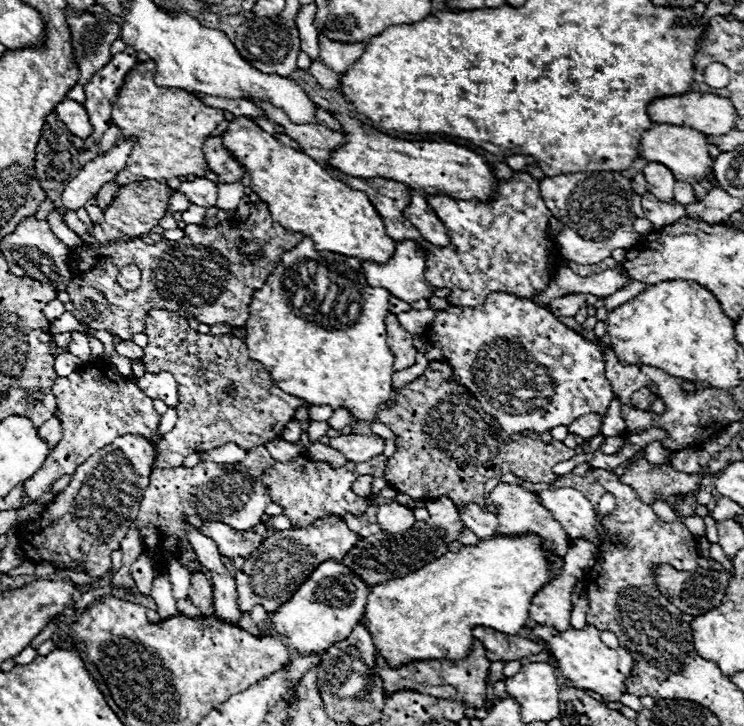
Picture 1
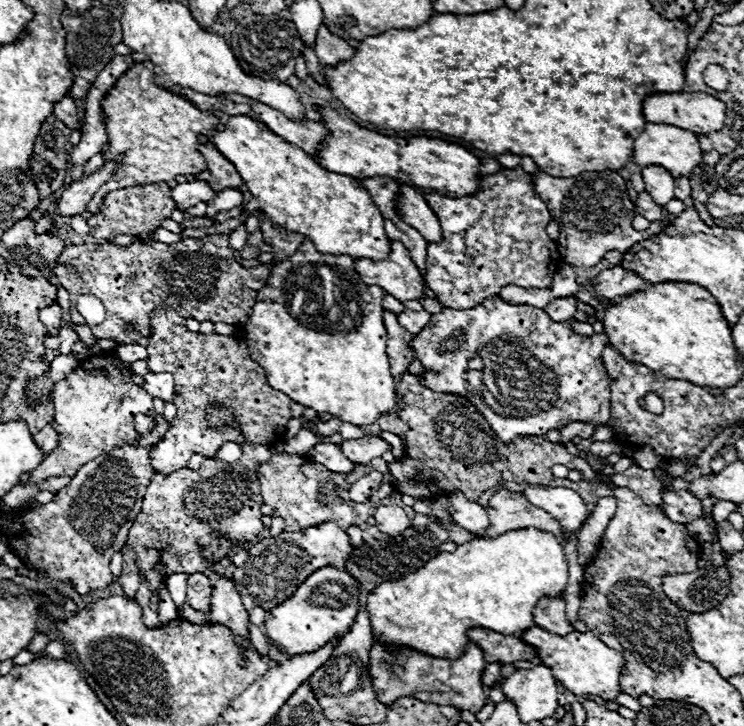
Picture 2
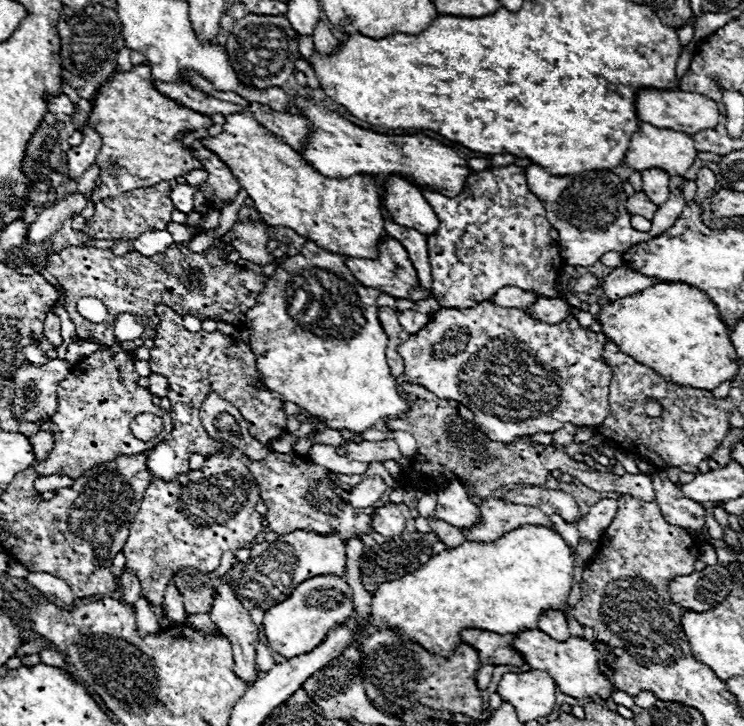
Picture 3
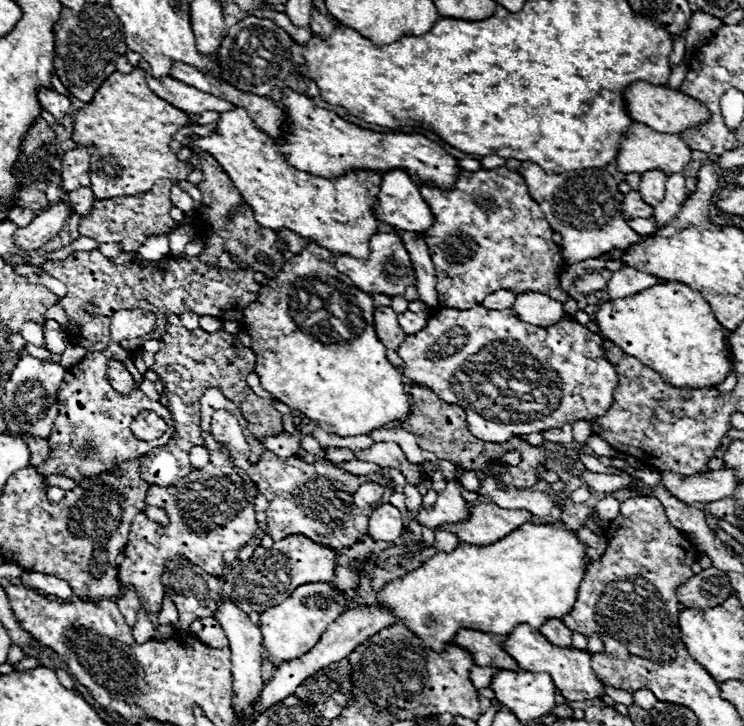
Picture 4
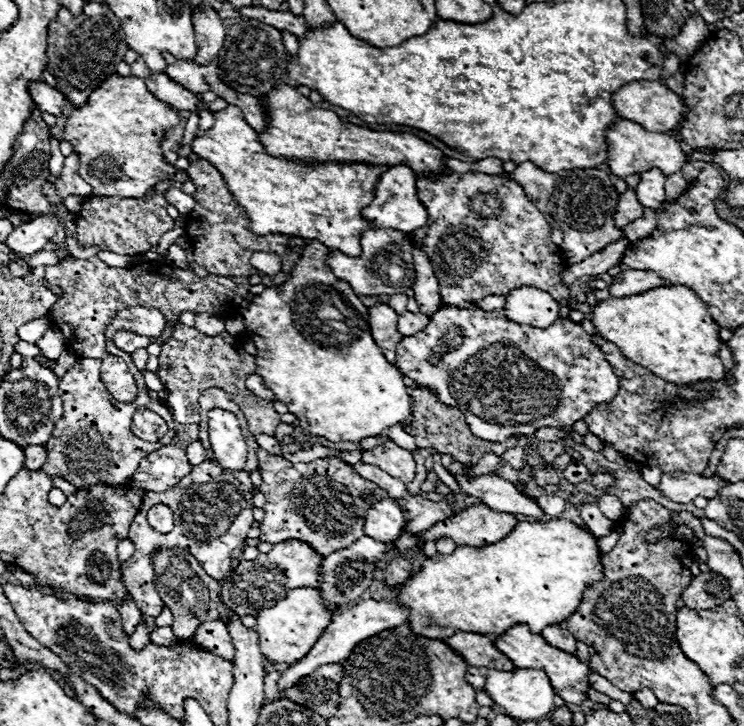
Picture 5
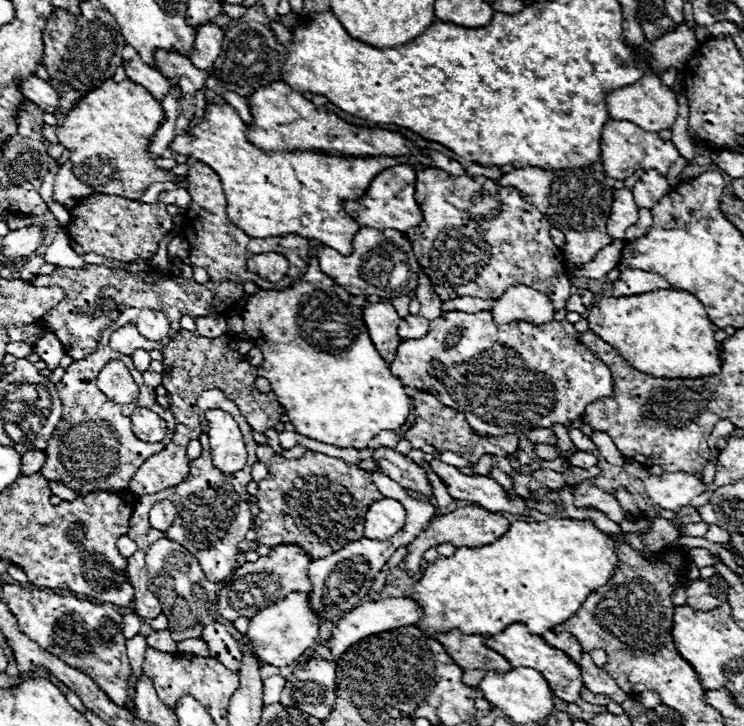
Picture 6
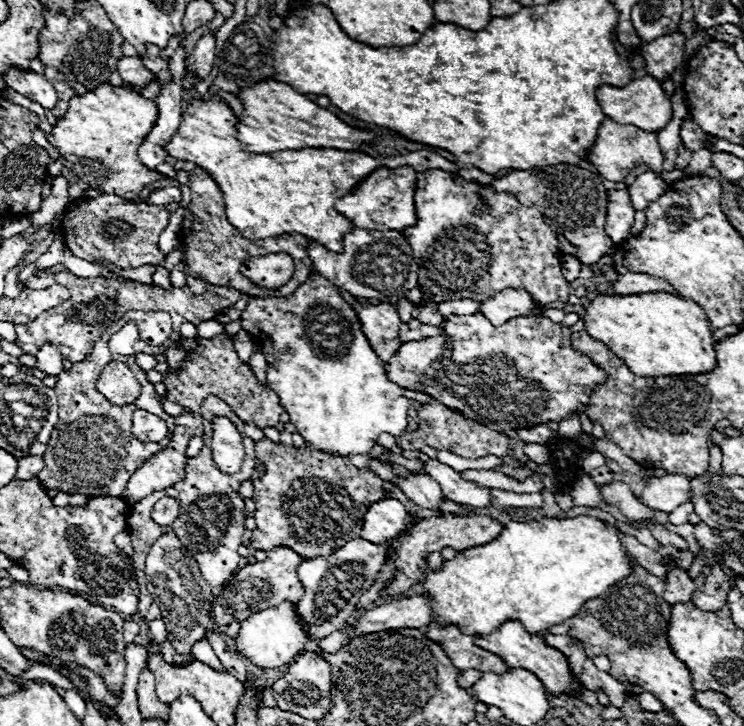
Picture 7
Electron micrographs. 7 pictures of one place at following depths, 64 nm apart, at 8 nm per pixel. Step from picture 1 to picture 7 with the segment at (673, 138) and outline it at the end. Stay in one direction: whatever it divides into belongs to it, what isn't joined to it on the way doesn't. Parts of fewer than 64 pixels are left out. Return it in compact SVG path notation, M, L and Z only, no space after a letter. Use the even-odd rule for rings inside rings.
M606 118L598 130L598 138L596 138L596 146L588 158L588 162L592 162L598 172L612 182L622 182L632 168L646 164L648 168L652 168L654 172L664 172L664 152L658 144L658 138L654 132L646 132L640 130L636 126L630 124L618 124L610 118Z

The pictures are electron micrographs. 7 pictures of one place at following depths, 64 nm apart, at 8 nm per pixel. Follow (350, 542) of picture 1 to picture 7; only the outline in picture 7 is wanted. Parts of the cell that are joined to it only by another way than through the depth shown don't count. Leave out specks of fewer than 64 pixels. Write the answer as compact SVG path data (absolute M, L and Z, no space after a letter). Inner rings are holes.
M278 546L278 548L268 550L266 560L240 568L234 574L234 578L224 586L224 590L214 600L214 606L212 606L214 622L218 626L228 626L234 620L242 622L242 620L246 620L248 616L252 616L252 614L256 614L260 610L278 606L284 600L298 602L302 598L302 594L304 594L304 586L302 586L302 582L300 582L300 578L296 574L296 570L298 570L298 566L302 562L304 562L304 558L298 556L294 550Z

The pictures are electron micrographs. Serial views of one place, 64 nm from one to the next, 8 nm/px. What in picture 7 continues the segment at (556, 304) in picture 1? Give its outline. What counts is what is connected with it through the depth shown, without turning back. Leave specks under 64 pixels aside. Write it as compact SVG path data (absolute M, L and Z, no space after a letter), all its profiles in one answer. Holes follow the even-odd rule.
M506 288L506 290L498 292L494 298L488 298L486 302L482 302L480 312L494 326L500 326L516 316L538 316L536 312L540 308L544 308L544 306L538 306L538 302L534 302L528 292Z

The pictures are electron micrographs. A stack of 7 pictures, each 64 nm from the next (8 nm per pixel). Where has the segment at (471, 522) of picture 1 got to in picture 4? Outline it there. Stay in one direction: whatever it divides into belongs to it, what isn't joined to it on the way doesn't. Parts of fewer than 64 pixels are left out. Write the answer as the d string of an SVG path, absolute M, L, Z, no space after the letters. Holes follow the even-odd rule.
M450 478L448 486L442 492L438 492L436 504L432 508L428 508L428 510L420 508L418 522L426 524L430 528L436 528L440 524L466 522L466 518L470 516L470 508L472 506L464 500L456 478Z

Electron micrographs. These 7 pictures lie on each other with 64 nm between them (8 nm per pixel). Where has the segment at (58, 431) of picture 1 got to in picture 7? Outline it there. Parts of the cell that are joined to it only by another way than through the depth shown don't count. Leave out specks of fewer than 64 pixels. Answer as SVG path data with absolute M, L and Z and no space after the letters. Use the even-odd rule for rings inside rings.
M26 456L18 460L18 476L20 480L30 480L38 476L38 472L44 468L44 460L38 456Z

